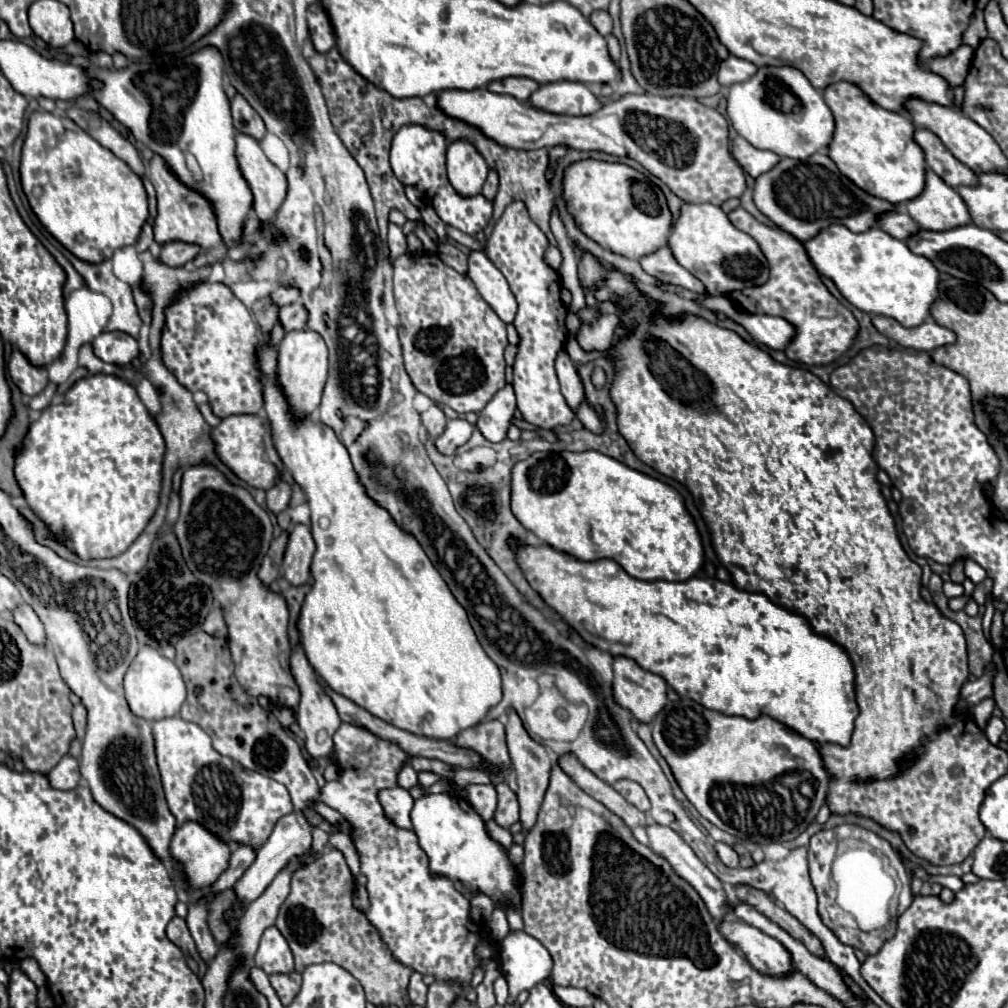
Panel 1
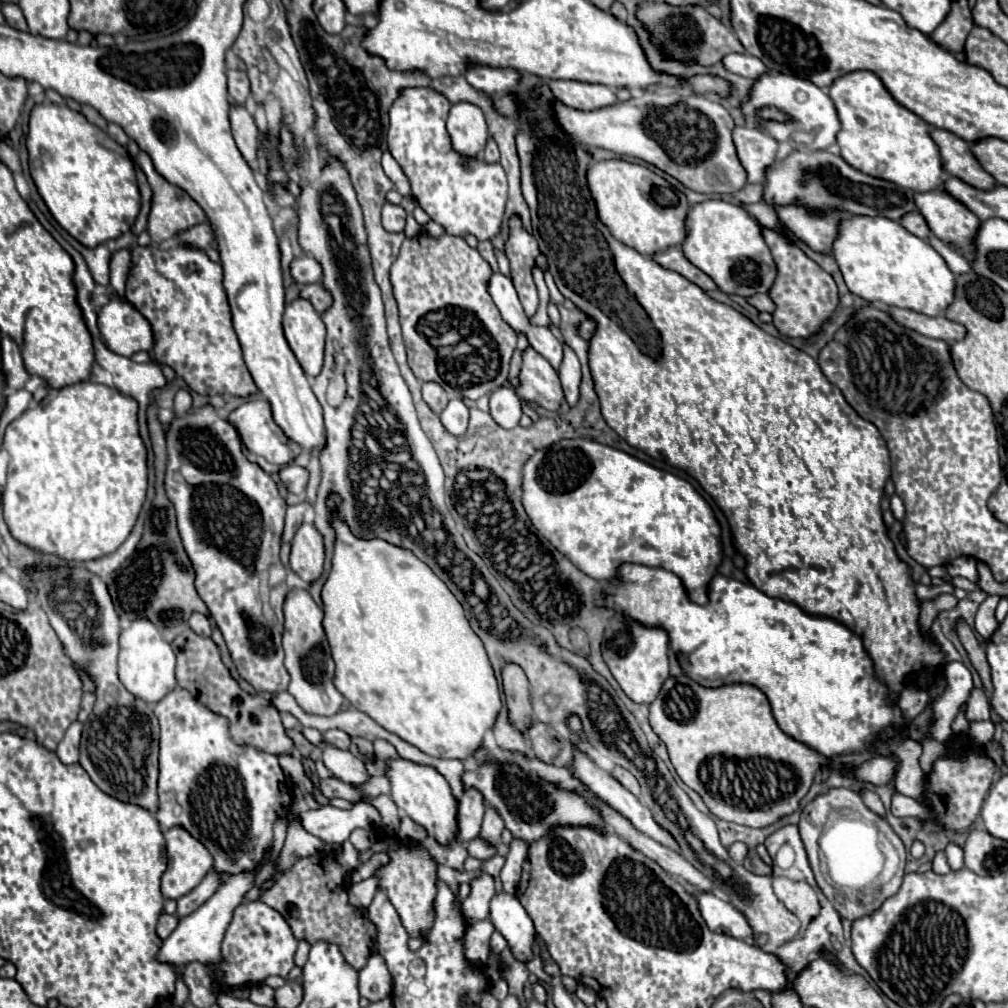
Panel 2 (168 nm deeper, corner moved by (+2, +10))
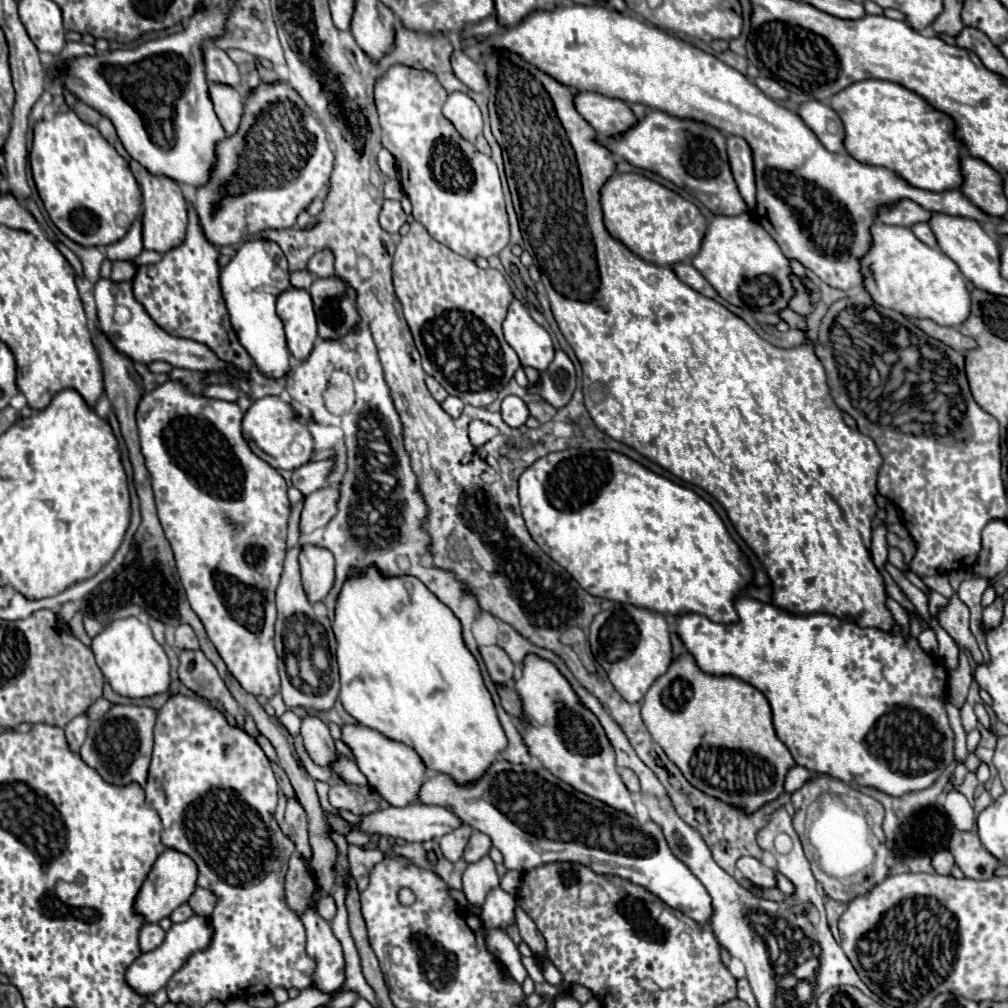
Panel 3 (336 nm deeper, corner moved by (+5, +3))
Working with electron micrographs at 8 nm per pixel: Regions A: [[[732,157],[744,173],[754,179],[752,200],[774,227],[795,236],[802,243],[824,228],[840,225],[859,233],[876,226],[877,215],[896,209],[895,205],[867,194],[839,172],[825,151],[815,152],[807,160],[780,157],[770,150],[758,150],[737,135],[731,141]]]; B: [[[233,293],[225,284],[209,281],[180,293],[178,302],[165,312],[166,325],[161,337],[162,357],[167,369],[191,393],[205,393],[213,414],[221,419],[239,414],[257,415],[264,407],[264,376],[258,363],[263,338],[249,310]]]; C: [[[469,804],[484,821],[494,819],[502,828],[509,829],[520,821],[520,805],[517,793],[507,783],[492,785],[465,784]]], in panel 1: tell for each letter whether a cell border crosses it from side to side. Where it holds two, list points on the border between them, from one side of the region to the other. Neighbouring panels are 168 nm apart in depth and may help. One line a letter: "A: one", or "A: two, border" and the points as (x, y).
A: two, border (782, 159), (767, 170), (753, 178)
B: one
C: two, border (495, 785), (497, 802), (493, 815), (494, 818)

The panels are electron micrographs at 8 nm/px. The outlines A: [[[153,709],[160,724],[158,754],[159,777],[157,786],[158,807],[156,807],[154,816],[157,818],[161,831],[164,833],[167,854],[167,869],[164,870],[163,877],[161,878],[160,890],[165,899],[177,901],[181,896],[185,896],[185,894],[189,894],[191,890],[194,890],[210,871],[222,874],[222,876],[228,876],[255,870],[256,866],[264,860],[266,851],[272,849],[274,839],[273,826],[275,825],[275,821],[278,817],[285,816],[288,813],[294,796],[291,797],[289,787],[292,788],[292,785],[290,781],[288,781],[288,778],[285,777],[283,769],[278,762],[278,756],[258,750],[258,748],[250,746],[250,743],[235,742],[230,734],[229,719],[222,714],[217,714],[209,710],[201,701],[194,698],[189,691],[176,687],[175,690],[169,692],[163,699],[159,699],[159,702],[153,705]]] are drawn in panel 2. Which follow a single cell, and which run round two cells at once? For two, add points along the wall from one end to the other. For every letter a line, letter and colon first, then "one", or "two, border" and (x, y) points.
A: two, border (163, 832), (173, 826), (182, 827), (207, 850), (211, 856), (212, 870)

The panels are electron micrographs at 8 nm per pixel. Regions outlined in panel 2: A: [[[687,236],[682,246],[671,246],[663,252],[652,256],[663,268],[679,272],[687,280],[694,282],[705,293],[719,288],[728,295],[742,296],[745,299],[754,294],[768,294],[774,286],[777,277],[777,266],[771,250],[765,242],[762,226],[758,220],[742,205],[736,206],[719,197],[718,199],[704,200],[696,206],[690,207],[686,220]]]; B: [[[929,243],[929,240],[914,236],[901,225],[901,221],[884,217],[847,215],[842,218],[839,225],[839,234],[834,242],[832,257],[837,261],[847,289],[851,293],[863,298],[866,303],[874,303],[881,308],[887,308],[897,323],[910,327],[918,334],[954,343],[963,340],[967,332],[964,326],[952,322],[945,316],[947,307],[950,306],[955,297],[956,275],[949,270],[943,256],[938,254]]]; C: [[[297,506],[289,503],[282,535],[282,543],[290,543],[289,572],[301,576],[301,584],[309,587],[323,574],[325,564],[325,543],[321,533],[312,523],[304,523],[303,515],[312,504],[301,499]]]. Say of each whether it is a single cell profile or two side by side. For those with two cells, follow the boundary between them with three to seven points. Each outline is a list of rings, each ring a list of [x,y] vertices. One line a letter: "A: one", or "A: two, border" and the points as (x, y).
A: two, border (682, 246), (682, 253), (694, 265), (702, 269), (718, 287)
B: two, border (887, 308), (889, 306), (896, 306), (913, 309), (927, 315), (944, 315)
C: two, border (304, 523), (296, 530), (290, 543)

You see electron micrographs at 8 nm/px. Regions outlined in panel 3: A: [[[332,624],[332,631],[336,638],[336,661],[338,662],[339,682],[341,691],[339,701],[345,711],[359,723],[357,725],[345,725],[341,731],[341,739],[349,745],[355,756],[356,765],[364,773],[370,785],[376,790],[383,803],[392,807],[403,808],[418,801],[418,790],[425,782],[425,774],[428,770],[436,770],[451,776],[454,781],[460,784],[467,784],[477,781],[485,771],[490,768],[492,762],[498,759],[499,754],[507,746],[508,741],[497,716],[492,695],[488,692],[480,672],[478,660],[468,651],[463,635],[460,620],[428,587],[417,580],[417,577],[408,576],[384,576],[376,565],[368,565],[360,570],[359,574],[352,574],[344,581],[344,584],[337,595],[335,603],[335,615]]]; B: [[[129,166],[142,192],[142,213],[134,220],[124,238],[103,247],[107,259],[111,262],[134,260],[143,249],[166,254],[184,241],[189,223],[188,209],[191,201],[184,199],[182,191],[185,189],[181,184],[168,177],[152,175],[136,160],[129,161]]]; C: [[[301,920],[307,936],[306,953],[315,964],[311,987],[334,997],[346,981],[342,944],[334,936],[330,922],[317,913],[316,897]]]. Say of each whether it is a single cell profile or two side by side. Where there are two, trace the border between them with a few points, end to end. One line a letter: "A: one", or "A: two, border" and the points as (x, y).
A: two, border (358, 724), (373, 728), (385, 736), (409, 746), (429, 769)
B: two, border (142, 213), (141, 236), (143, 248)
C: one

